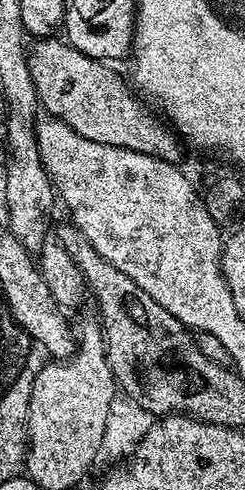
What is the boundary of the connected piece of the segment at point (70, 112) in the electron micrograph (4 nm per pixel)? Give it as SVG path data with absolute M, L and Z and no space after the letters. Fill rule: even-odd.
M49 37L41 39L31 44L27 52L28 68L30 77L34 81L36 98L39 106L44 107L49 116L53 119L60 119L74 133L86 137L90 141L98 141L102 145L114 145L122 149L130 149L138 153L153 155L159 159L165 159L167 163L179 164L181 140L175 130L116 71L111 71L107 62L91 59L82 54L78 49L74 49L71 43L61 41L59 38Z

